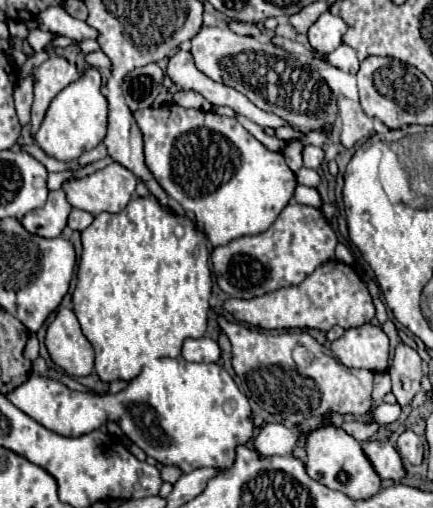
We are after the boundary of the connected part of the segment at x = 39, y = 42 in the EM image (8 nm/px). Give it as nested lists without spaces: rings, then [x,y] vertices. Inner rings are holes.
[[[33,29],[33,31],[29,33],[27,41],[29,41],[29,45],[33,47],[33,51],[39,53],[39,51],[43,51],[45,45],[49,45],[55,37],[57,37],[57,33],[45,33],[45,31],[41,31],[41,29]]]

